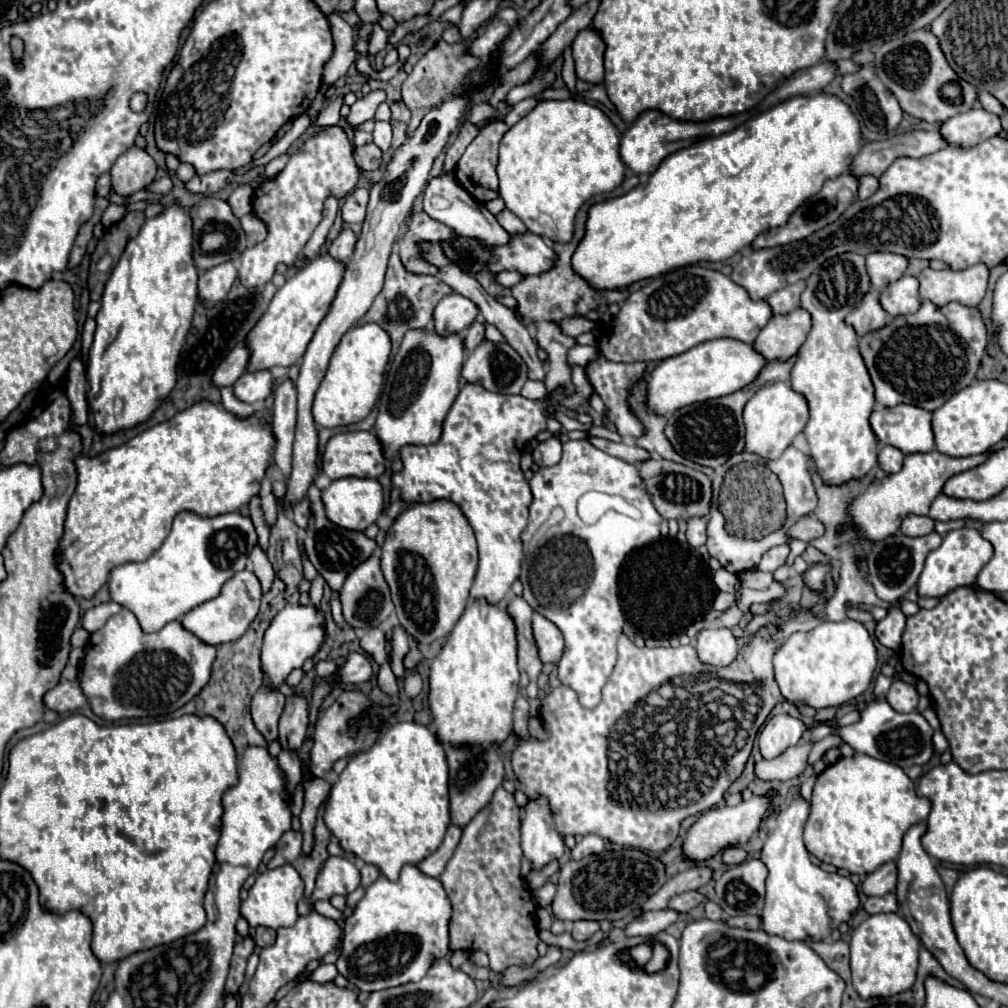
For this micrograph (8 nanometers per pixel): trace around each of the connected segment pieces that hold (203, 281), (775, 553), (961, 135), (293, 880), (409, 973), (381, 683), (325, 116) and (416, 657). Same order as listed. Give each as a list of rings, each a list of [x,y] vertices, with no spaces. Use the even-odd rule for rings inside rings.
[[[233,263],[217,265],[205,271],[199,277],[199,301],[205,307],[215,307],[217,303],[221,303],[227,297],[235,279],[237,279],[237,269]]]
[[[779,545],[779,547],[773,547],[769,553],[763,555],[761,563],[759,563],[759,571],[769,571],[773,573],[775,569],[779,569],[781,565],[785,565],[787,561],[787,555],[789,555],[789,545]]]
[[[969,109],[967,113],[951,117],[939,127],[941,137],[949,145],[961,147],[961,149],[971,149],[983,143],[985,139],[995,137],[999,131],[1001,131],[999,117],[993,113],[987,113],[985,109]]]
[[[293,865],[269,869],[261,873],[255,885],[249,889],[249,897],[241,903],[241,917],[245,917],[251,927],[269,927],[269,929],[293,927],[299,917],[297,903],[301,897],[303,897],[303,881],[299,873],[293,869]]]
[[[405,865],[397,881],[389,881],[381,875],[373,885],[367,887],[363,899],[357,903],[353,913],[345,917],[341,939],[343,947],[341,955],[335,961],[339,975],[343,975],[357,991],[367,993],[393,985],[403,985],[409,981],[419,981],[427,973],[433,957],[443,957],[449,953],[449,917],[451,905],[445,897],[445,891],[441,889],[439,879],[425,877],[415,865]]]
[[[383,663],[379,667],[379,673],[377,673],[377,687],[387,693],[387,695],[397,695],[399,693],[399,687],[397,687],[397,679],[391,671],[390,663]]]
[[[337,97],[335,101],[329,101],[329,103],[321,109],[321,113],[313,119],[313,125],[315,125],[315,127],[321,127],[321,129],[337,125],[339,119],[341,119],[341,115],[339,115],[341,105],[343,105],[343,97]]]
[[[415,645],[415,647],[411,647],[409,649],[409,653],[403,657],[403,665],[405,665],[405,669],[407,671],[411,671],[411,669],[415,669],[417,665],[421,665],[423,663],[423,651],[421,651],[421,647],[419,645]]]

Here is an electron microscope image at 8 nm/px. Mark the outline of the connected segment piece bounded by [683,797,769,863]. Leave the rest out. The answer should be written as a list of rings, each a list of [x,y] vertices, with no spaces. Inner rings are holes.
[[[751,797],[749,801],[741,801],[735,807],[719,807],[705,811],[701,817],[695,819],[695,823],[685,835],[683,859],[699,863],[699,861],[709,861],[715,855],[721,855],[727,847],[743,847],[759,829],[759,821],[767,813],[767,799],[769,797]]]

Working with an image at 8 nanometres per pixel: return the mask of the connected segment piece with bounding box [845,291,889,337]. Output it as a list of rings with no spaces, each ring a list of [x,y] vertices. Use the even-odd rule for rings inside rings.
[[[877,291],[867,293],[845,319],[847,325],[851,325],[859,337],[873,333],[873,331],[879,331],[881,327],[885,327],[889,323],[889,317],[881,309],[877,295],[879,295]]]

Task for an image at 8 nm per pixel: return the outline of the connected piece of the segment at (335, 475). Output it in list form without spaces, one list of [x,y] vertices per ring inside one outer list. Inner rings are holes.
[[[353,431],[333,435],[321,459],[321,471],[331,479],[359,477],[377,479],[385,471],[381,443],[373,431]]]

